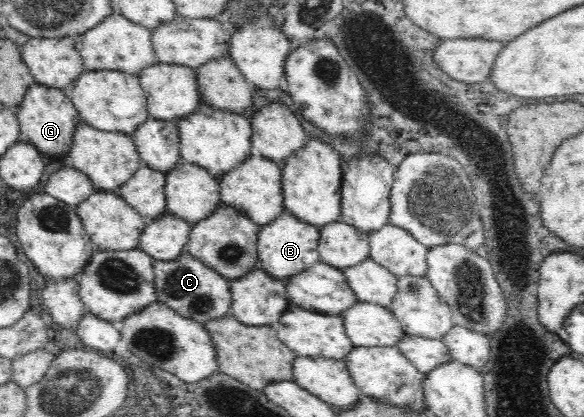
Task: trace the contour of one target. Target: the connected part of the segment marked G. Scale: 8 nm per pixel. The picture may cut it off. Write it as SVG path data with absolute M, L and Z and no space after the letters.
M39 83L30 85L24 101L18 107L17 118L21 127L20 142L31 143L49 161L56 157L58 165L66 163L67 153L72 147L74 133L80 123L79 113L68 91L52 89Z

